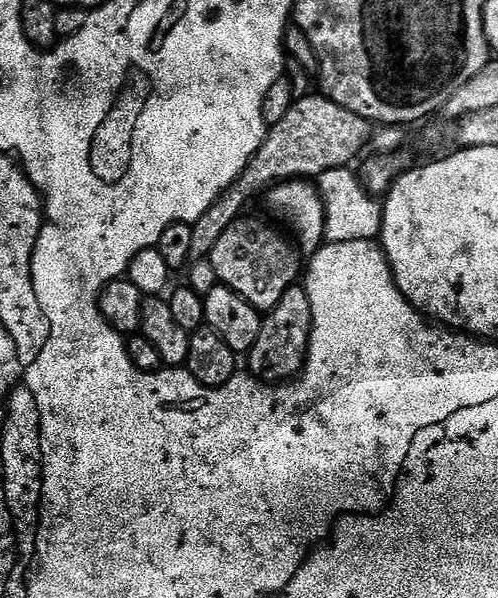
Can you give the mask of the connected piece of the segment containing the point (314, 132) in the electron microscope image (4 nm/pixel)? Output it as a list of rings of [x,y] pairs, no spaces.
[[[325,94],[298,97],[285,118],[268,127],[267,137],[263,139],[257,154],[251,156],[246,170],[191,225],[191,260],[206,260],[210,257],[213,246],[217,246],[217,238],[221,238],[221,234],[225,234],[225,230],[229,230],[229,226],[233,226],[233,222],[244,215],[243,207],[254,196],[262,197],[268,188],[285,180],[318,178],[326,171],[354,165],[354,160],[358,161],[364,155],[363,147],[366,144],[368,147],[372,140],[373,125],[370,120],[361,118],[361,114],[345,110]]]

